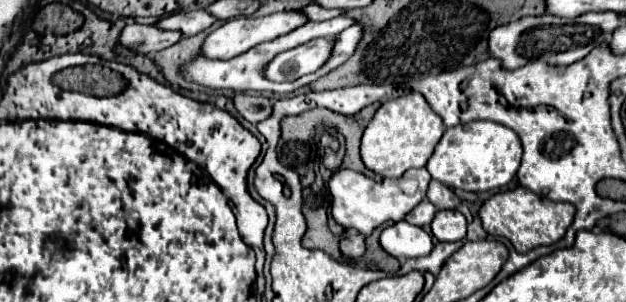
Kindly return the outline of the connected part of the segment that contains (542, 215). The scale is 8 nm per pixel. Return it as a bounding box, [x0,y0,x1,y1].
[479,187,575,253]

